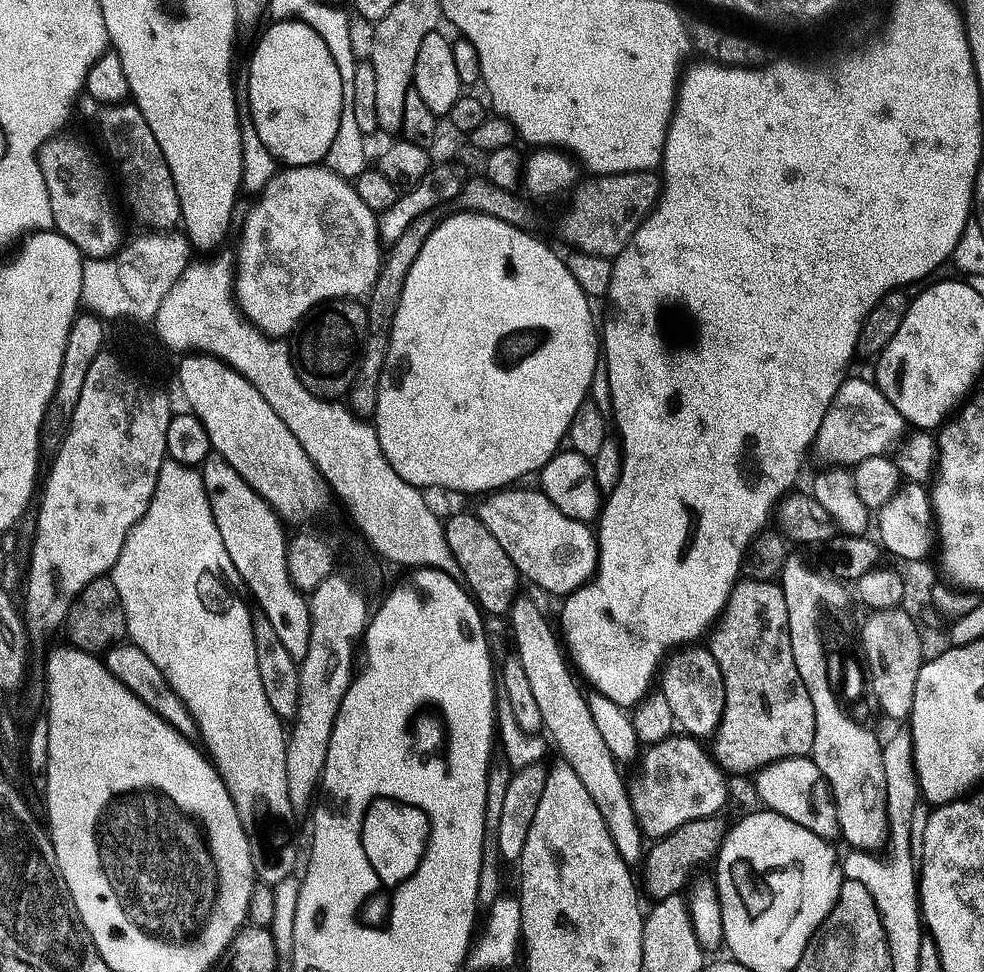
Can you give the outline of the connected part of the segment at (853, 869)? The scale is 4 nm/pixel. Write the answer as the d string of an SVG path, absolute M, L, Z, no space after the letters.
M885 759L886 766L886 806L888 807L888 860L880 856L867 856L867 851L852 850L842 860L842 876L844 880L862 882L866 890L870 890L874 902L878 906L882 918L890 952L895 955L898 946L908 936L908 918L910 912L920 910L920 886L918 883L918 860L912 857L912 827L916 824L916 807L922 804L920 783L916 778L916 769L911 759Z

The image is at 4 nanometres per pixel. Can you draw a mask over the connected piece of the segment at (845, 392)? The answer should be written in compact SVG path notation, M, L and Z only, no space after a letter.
M850 376L822 420L816 455L822 466L854 468L868 458L895 453L907 432L907 420L873 381Z

